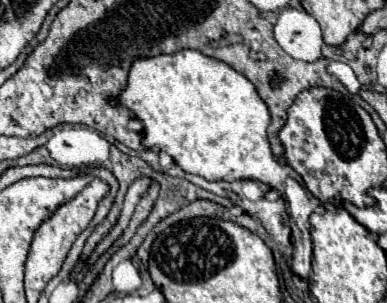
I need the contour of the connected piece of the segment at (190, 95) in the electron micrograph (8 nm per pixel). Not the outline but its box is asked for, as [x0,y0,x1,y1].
[118,50,324,278]

